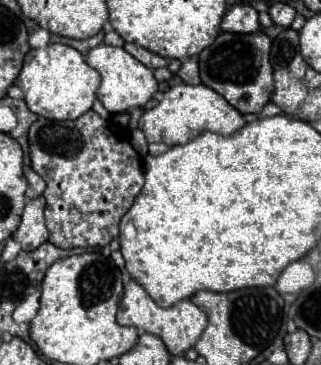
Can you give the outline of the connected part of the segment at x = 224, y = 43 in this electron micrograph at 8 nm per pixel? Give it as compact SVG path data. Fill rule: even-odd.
M259 30L249 36L221 32L215 42L199 54L201 82L221 94L241 114L261 114L273 92L271 40Z

